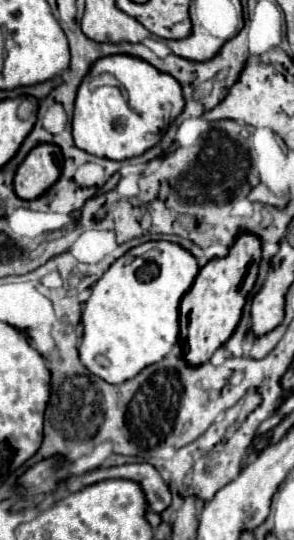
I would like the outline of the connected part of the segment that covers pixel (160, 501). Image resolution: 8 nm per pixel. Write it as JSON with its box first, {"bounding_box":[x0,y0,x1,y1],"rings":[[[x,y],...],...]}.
{"bounding_box":[65,463,171,513],"rings":[[[131,463],[131,465],[121,465],[121,467],[95,469],[89,475],[83,475],[83,477],[71,477],[65,487],[69,491],[79,491],[81,487],[93,485],[97,481],[119,479],[119,477],[121,479],[133,479],[133,481],[141,483],[141,487],[143,487],[143,491],[147,495],[147,503],[149,503],[151,511],[163,513],[171,505],[169,485],[163,481],[161,473],[149,463]]]}

